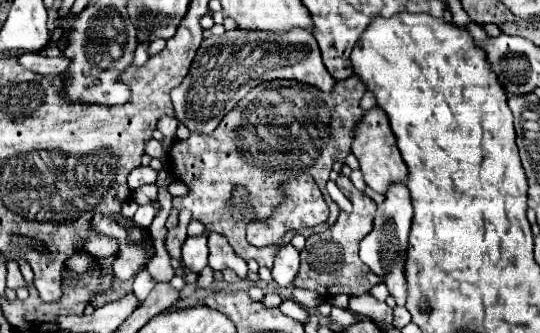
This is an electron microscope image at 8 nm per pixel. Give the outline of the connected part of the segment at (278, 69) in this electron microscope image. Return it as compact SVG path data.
M292 28L288 32L256 32L232 30L202 42L190 72L180 86L172 90L174 116L190 130L212 134L222 118L256 86L258 80L298 80L332 92L334 78L322 64L320 48L308 30Z

